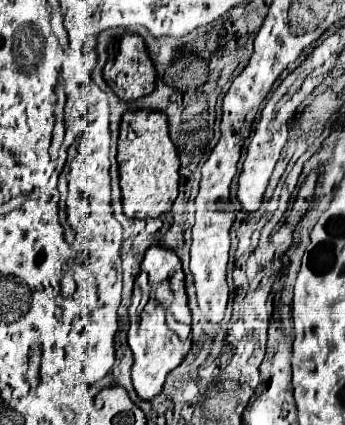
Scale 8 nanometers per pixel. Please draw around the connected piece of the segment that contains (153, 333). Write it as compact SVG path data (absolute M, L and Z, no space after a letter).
M143 313L135 319L135 315L129 321L129 331L127 331L127 343L133 351L133 369L131 369L131 379L133 379L133 389L137 391L137 397L141 401L151 401L155 395L161 393L165 377L169 371L173 371L177 365L183 363L185 355L189 353L191 347L183 343L165 323L165 317L153 317L151 313Z

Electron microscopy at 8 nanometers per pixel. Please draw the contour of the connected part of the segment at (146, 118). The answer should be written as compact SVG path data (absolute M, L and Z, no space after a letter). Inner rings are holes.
M135 111L125 113L119 135L119 177L123 193L123 213L131 219L157 219L167 213L179 193L179 155L169 139L169 125L163 113ZM127 131L135 131L135 139L127 141Z

